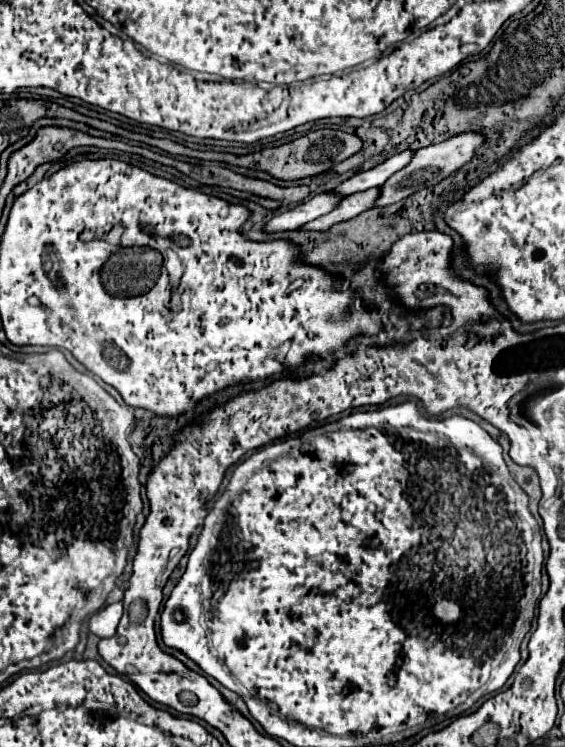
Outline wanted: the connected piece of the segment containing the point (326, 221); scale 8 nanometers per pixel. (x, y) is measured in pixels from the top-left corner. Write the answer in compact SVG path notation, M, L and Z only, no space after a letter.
M373 187L367 191L359 191L353 193L349 197L345 197L345 201L341 201L341 205L337 205L337 209L333 209L333 213L327 213L323 217L317 217L315 221L311 221L309 225L303 225L303 229L315 229L315 231L325 231L329 229L333 223L341 223L347 221L351 217L357 217L359 213L371 209L375 205L375 201L381 195L381 187Z

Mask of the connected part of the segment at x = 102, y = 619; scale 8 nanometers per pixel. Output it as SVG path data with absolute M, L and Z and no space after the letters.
M111 603L111 605L105 605L101 611L97 611L89 621L91 633L95 633L97 637L113 637L121 621L121 609L123 609L123 603Z

